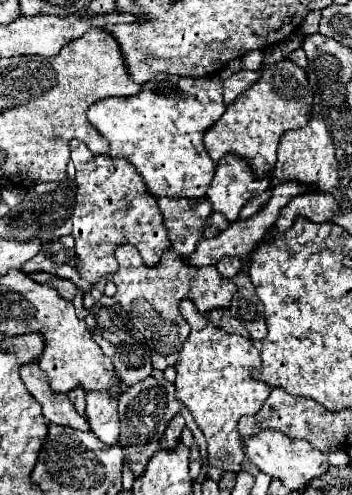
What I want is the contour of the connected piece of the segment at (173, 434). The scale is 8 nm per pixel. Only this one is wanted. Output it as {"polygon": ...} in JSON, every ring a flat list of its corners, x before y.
{"polygon":[[175,415,175,419,171,419,163,439,161,439,161,447,165,451,171,451,175,449,179,443,181,443,181,433,183,433,183,427,185,427,185,419,181,415]]}

